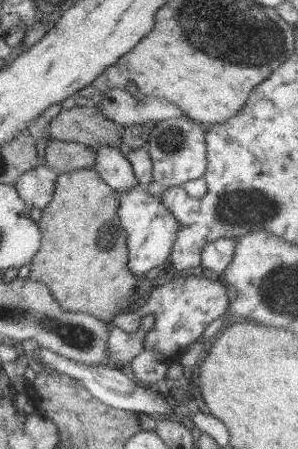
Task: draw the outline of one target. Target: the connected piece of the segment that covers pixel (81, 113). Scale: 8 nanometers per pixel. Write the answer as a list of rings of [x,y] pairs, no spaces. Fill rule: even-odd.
[[[95,105],[74,106],[62,109],[48,123],[49,138],[81,143],[92,148],[102,144],[119,146],[123,127],[106,119]]]

